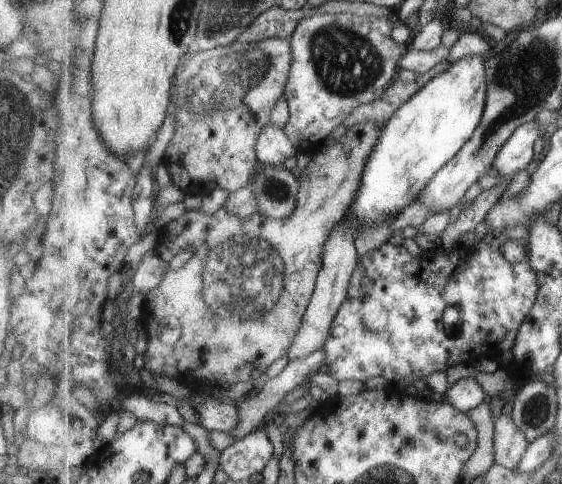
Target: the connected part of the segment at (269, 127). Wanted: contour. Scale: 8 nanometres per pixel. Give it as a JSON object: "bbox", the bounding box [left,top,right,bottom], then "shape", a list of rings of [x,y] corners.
{"bbox":[256,124,298,168],"shape":[[[266,124],[256,145],[257,157],[261,166],[281,168],[292,156],[296,156],[298,149],[288,138],[284,129],[273,124]]]}

